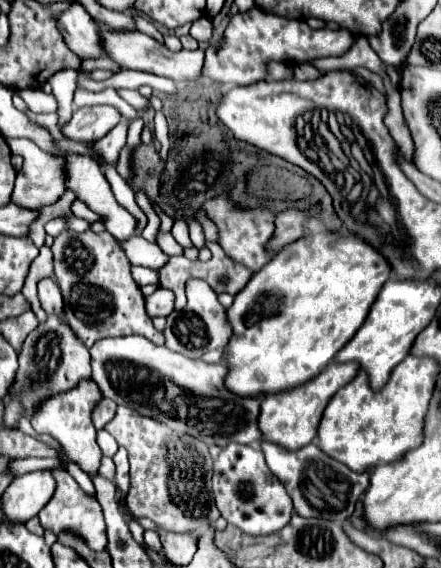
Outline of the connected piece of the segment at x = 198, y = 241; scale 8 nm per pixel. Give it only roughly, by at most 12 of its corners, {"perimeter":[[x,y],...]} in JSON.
{"perimeter":[[187,220],[191,240],[199,250],[205,248],[201,224]]}

